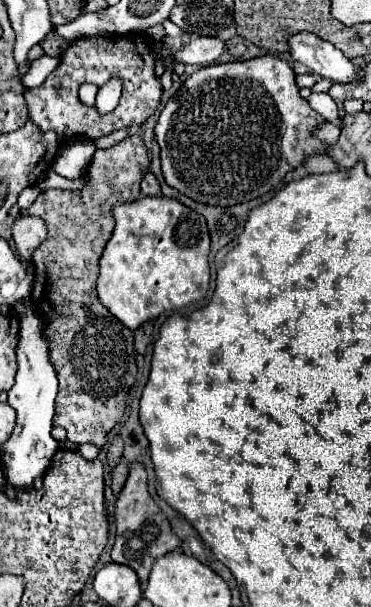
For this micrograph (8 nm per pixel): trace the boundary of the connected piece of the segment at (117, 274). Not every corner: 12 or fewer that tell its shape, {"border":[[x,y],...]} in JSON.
{"border":[[162,195],[116,205],[98,299],[126,327],[206,297],[210,233]]}

